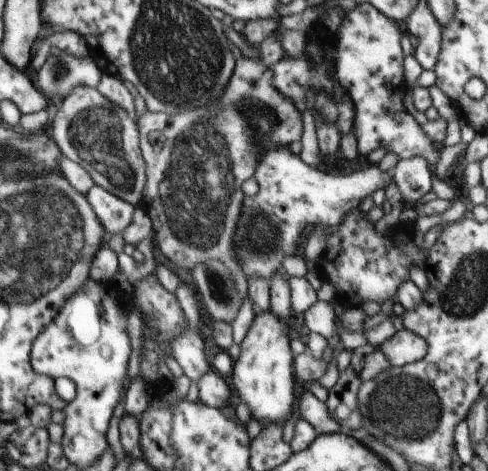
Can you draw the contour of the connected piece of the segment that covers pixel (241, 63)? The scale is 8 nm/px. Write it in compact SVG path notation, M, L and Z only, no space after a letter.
M243 55L238 59L238 69L234 73L234 76L231 77L230 84L227 85L227 89L223 91L222 96L216 102L210 103L209 105L200 106L199 109L191 109L191 111L183 110L181 113L165 115L163 112L155 113L147 110L145 115L141 121L138 121L140 125L140 143L143 151L143 156L146 161L146 185L145 185L145 194L144 198L139 204L138 207L141 207L145 210L145 213L149 216L149 219L152 221L152 231L153 237L156 239L158 243L158 248L161 253L169 259L169 261L173 261L175 265L179 265L179 267L183 267L183 269L193 269L195 265L207 263L209 259L217 259L217 261L223 261L223 265L229 269L229 273L231 273L231 277L236 279L238 286L235 287L237 289L237 293L241 295L241 299L245 299L248 295L248 281L247 277L245 277L245 273L241 271L241 265L239 265L239 261L235 259L235 253L233 253L233 235L235 235L235 227L237 227L237 221L239 221L239 217L241 217L241 211L243 211L243 202L245 195L241 192L241 189L237 189L237 187L233 183L233 175L231 175L231 157L229 157L229 145L227 145L227 139L225 139L225 135L223 135L223 131L221 131L221 127L223 127L223 123L227 125L227 121L231 121L231 119L235 119L235 129L239 129L241 127L241 133L235 133L237 137L245 137L245 139L249 139L251 141L251 145L259 145L261 149L277 149L277 147L283 147L283 145L293 144L294 141L297 141L299 137L301 137L301 113L293 107L293 101L290 98L287 98L285 94L282 93L281 90L278 89L277 86L274 85L274 70L271 66L266 66L263 62L257 61L252 58L244 57Z

